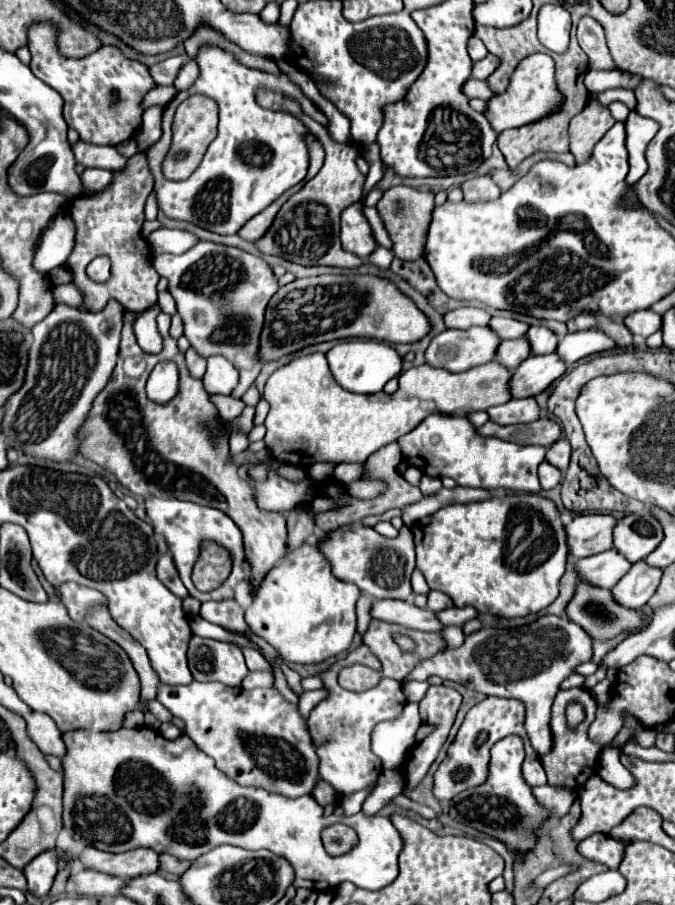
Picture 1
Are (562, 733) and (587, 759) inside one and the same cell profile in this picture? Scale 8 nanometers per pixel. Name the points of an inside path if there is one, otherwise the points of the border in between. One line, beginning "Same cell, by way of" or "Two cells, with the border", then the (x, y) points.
Same cell, by way of (583, 745)

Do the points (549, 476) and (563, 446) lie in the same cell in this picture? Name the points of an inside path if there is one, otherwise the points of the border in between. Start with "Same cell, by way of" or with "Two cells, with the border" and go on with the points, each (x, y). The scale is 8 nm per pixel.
Two cells, with the border (545, 461), (548, 461), (550, 464), (552, 464), (552, 466), (555, 466), (558, 470), (560, 470), (560, 472), (563, 475)

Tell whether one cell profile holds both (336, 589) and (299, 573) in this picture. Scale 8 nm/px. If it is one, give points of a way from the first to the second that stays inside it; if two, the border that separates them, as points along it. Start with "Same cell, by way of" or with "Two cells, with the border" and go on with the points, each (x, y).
Same cell, by way of (320, 591)

